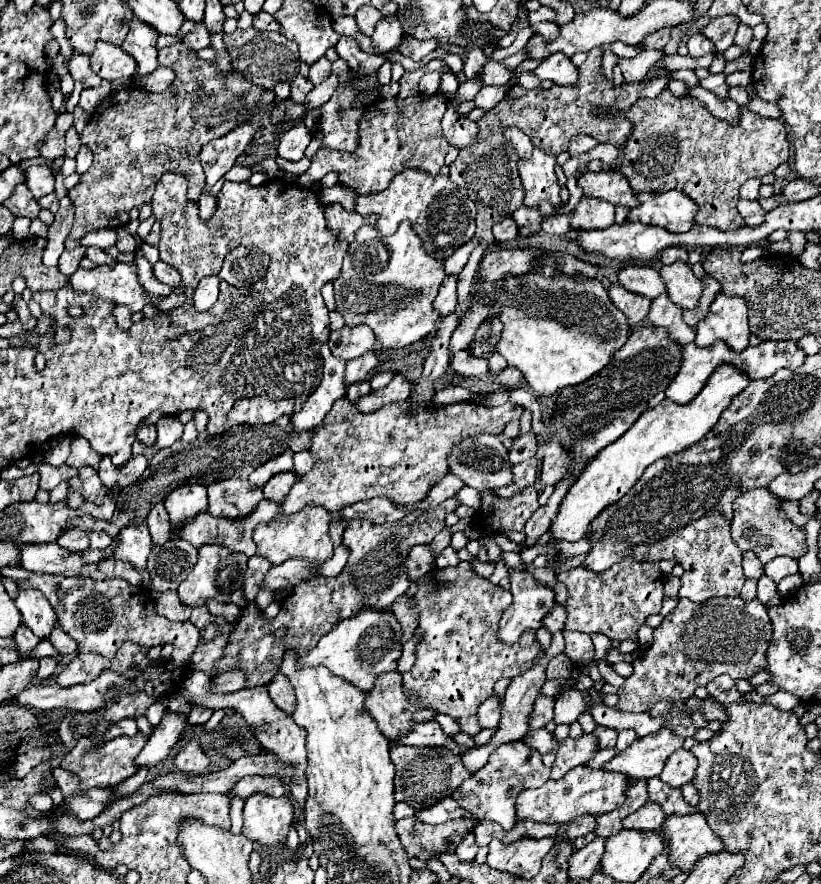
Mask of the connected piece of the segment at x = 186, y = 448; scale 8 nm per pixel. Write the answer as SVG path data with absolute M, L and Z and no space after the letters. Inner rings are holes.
M281 416L279 420L265 424L265 426L239 424L219 436L199 436L193 442L177 440L173 446L155 452L153 458L149 460L149 466L143 472L143 476L135 484L131 484L119 492L117 506L115 506L113 518L109 522L95 520L91 516L77 516L75 520L67 522L67 530L71 530L71 528L105 530L107 534L111 534L115 538L123 526L145 522L151 508L155 504L163 502L167 498L167 492L173 492L175 488L179 488L183 484L209 486L211 482L225 480L225 478L247 480L255 466L265 464L267 460L271 460L273 456L279 456L285 450L293 450L293 452L309 450L309 432L311 430L295 432L291 426L291 416Z

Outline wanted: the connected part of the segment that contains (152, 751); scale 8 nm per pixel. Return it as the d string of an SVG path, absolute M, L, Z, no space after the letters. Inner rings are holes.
M165 712L159 728L153 730L145 748L135 758L135 766L151 768L151 766L157 766L163 758L167 758L179 740L185 720L187 720L187 716L167 716L167 712Z

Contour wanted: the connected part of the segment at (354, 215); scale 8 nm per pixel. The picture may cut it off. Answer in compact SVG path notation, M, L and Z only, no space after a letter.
M331 204L327 210L325 210L325 218L327 218L327 224L329 224L329 230L337 230L341 236L341 240L347 240L351 242L355 238L355 232L363 226L363 224L377 224L377 218L375 214L369 214L369 216L361 216L359 212L347 212L341 204Z

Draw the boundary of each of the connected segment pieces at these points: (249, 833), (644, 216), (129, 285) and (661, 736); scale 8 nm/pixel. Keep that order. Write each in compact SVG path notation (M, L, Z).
M253 794L243 810L243 834L263 846L283 844L293 820L293 804L287 796L273 798L267 794Z
M683 192L639 194L639 206L631 208L629 222L661 226L669 232L687 232L695 226L697 204Z
M135 262L129 266L129 264L115 264L115 266L97 266L93 270L83 270L79 268L71 280L73 288L77 292L91 292L91 294L97 294L99 298L105 298L105 300L113 300L117 306L129 306L131 312L141 312L151 300L149 300L149 294L145 292L145 288L141 286L139 282L139 276L137 276L137 266Z
M661 730L655 734L649 734L637 742L633 742L629 748L619 752L611 762L607 762L603 768L607 772L621 772L633 778L653 778L659 776L667 758L683 746L681 736L675 736L671 730Z

